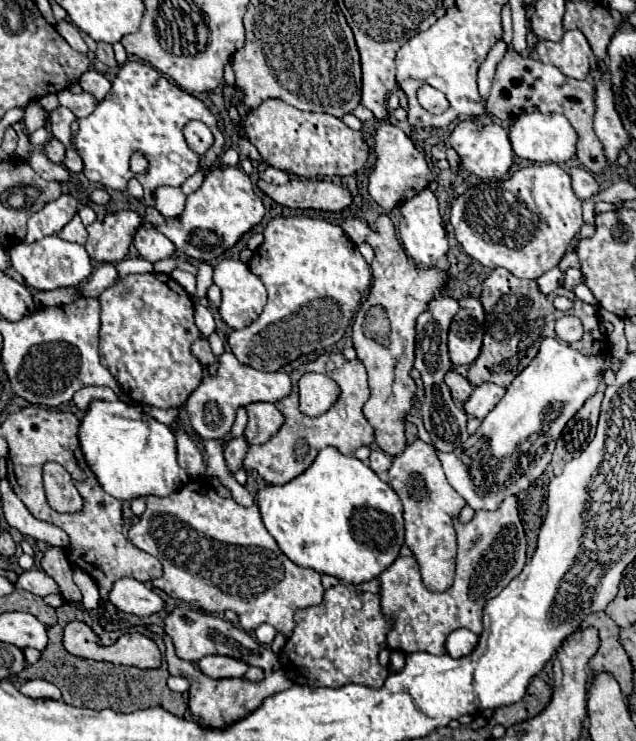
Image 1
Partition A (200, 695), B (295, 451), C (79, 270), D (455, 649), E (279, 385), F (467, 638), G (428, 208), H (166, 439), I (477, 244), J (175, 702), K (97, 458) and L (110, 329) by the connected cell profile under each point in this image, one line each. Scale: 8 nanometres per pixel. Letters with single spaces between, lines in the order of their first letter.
A
B
C
D F
E
G
H K
I
J
L

